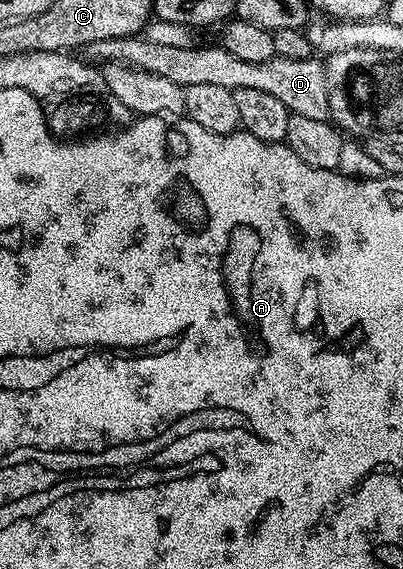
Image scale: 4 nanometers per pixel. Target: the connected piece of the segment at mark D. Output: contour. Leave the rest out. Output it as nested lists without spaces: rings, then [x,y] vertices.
[[[141,35],[104,38],[100,42],[92,42],[86,45],[84,56],[90,62],[102,60],[106,64],[123,64],[129,68],[160,74],[160,78],[168,78],[168,82],[176,82],[182,89],[205,82],[231,90],[265,90],[267,94],[272,94],[272,98],[284,102],[286,109],[295,116],[324,120],[330,115],[326,65],[318,58],[297,60],[274,55],[264,62],[244,62],[221,46],[160,46],[159,43],[144,40]]]

